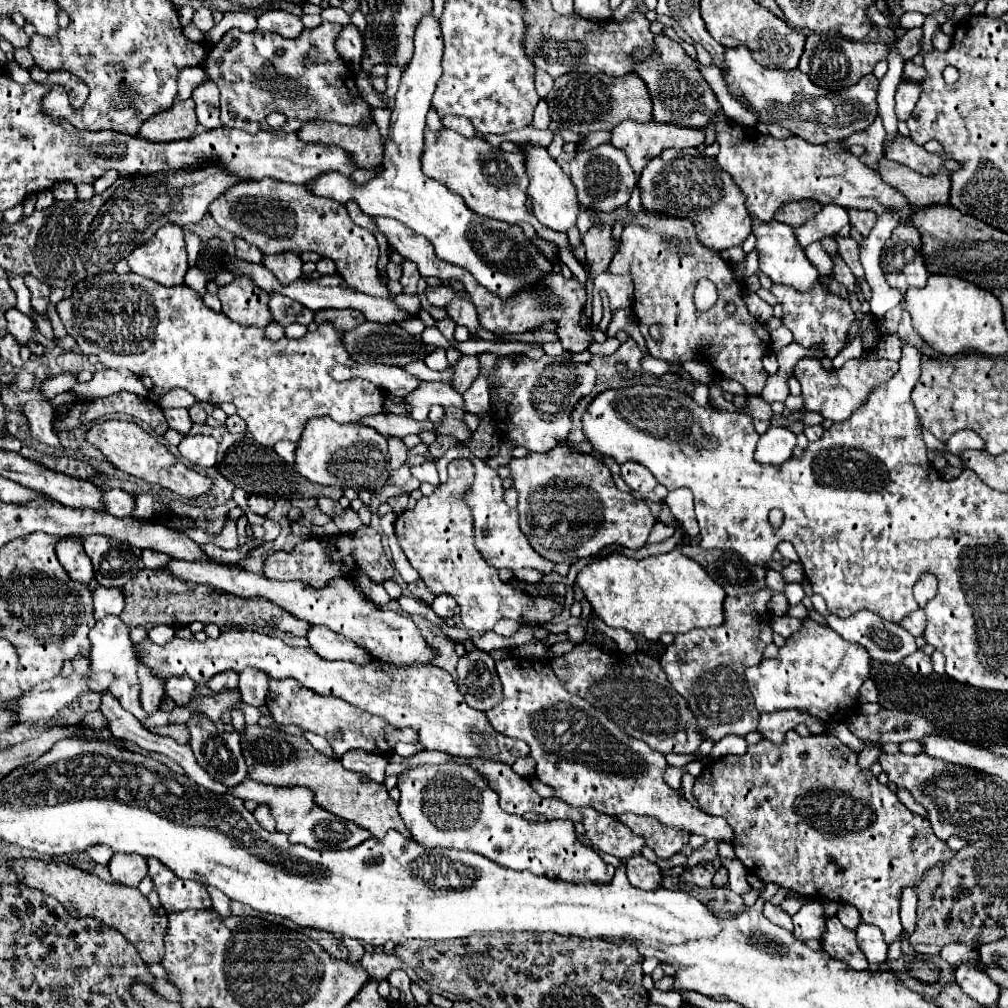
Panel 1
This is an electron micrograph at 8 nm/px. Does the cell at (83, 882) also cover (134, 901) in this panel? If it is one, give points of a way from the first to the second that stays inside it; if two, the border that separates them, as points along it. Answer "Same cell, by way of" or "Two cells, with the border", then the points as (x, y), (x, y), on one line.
Same cell, by way of (109, 893)

